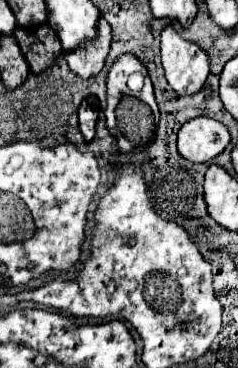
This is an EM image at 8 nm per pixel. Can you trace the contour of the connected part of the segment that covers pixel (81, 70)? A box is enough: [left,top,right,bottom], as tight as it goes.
[66,17,112,79]

